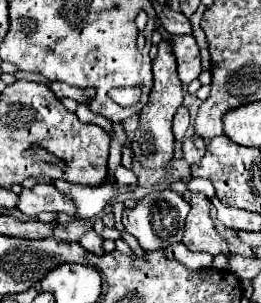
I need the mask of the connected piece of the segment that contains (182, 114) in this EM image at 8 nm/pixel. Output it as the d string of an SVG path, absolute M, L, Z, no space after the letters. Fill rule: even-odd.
M179 107L175 117L173 117L173 135L175 135L175 139L181 141L187 129L189 129L189 111L187 111L187 107Z

